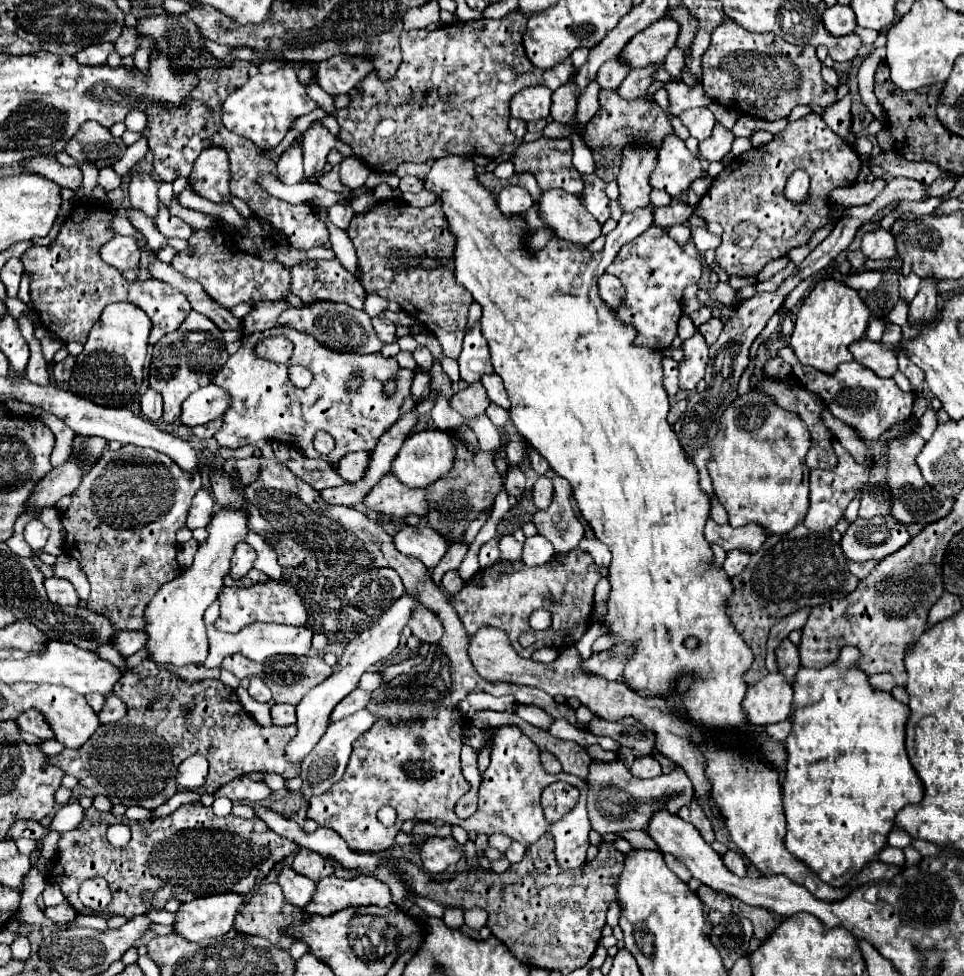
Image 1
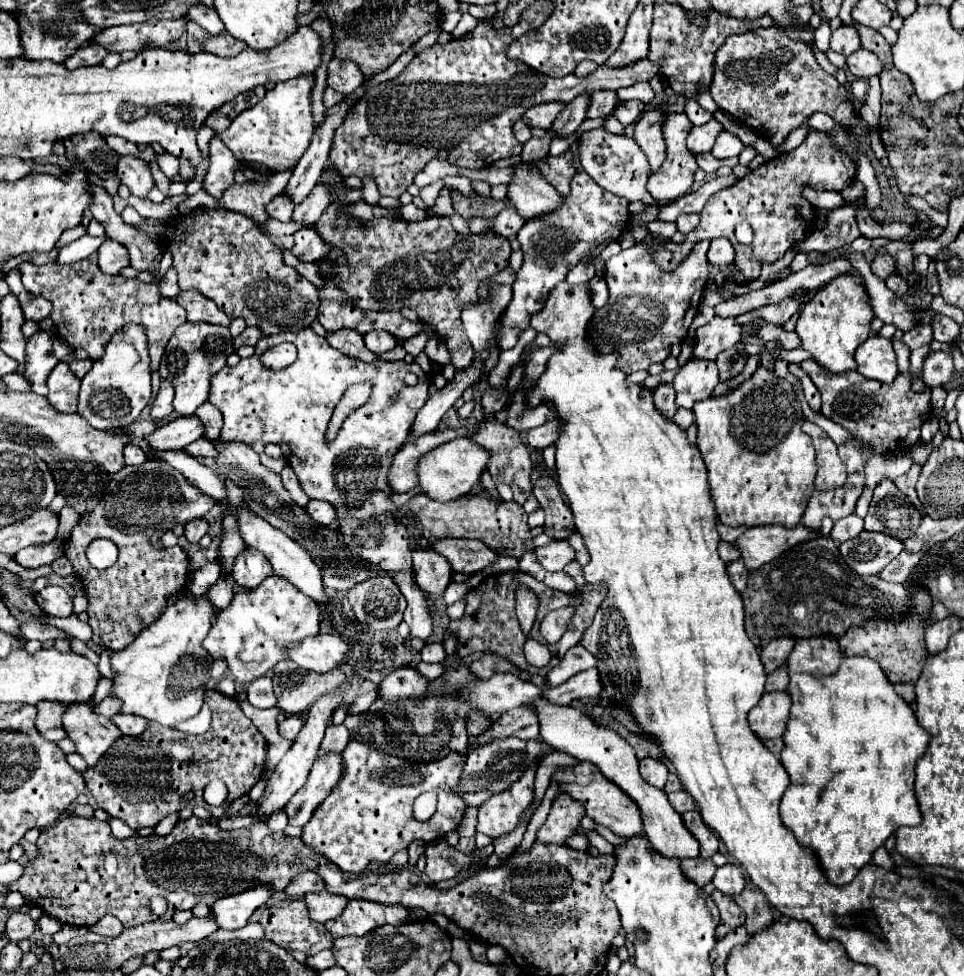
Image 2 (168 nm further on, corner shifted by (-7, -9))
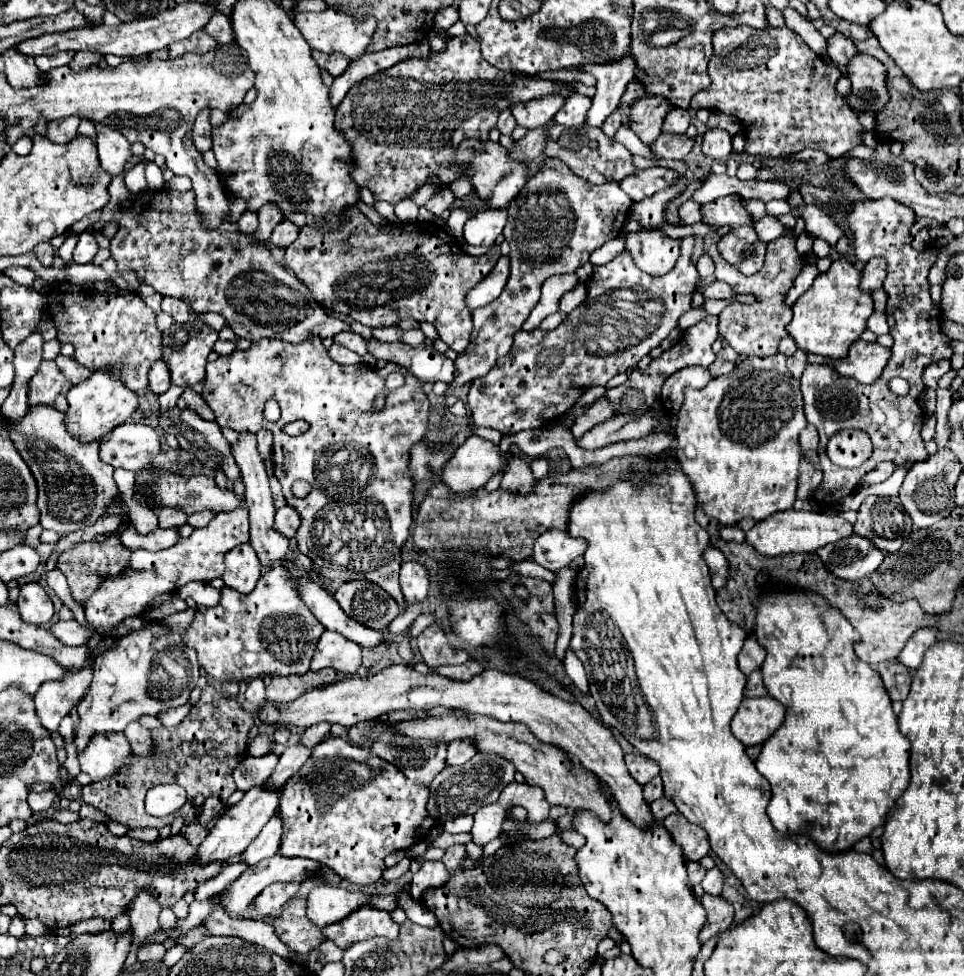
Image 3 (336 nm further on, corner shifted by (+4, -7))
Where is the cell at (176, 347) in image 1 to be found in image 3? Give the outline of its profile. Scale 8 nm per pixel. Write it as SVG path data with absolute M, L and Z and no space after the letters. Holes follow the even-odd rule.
M202 321L184 323L184 325L174 323L172 327L168 327L162 333L162 357L160 359L168 365L170 385L186 389L186 387L194 387L194 385L202 383L204 381L204 367L208 363L208 355L210 355L216 341L218 341L218 331L214 331L212 327L208 327Z

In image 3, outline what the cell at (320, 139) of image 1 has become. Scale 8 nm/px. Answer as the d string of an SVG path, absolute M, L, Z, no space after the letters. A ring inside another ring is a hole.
M282 219L282 221L274 227L270 241L272 241L272 245L288 247L292 241L296 241L298 233L300 233L300 227L298 227L298 225L294 225L290 219Z

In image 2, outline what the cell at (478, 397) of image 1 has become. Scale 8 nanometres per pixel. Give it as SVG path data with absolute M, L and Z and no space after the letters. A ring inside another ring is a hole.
M485 419L481 423L481 429L477 435L471 437L475 443L479 443L481 447L485 447L489 451L489 473L493 477L493 481L499 483L507 483L513 489L513 497L519 505L525 503L525 499L531 493L531 453L529 449L523 445L519 433L515 429L505 427L503 423L499 423L497 419Z

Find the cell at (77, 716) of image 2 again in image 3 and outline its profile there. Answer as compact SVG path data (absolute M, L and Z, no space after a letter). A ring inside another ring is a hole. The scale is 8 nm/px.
M96 733L86 745L86 749L78 753L78 761L80 761L80 769L88 773L92 781L100 781L100 779L112 777L112 773L122 765L122 759L126 759L130 753L132 749L122 733Z

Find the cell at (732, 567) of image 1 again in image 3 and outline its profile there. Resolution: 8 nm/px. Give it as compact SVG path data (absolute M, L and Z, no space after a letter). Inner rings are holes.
M708 547L704 553L704 561L708 563L714 589L722 589L722 585L726 585L726 581L728 581L728 559L724 557L724 553L720 549Z

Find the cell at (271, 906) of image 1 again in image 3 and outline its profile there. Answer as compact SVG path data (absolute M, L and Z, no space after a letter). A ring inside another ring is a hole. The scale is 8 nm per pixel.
M294 897L284 909L282 915L272 919L270 923L278 935L278 939L290 947L294 953L310 953L312 949L318 949L326 937L322 935L322 929L318 929L312 921L306 917L306 899Z

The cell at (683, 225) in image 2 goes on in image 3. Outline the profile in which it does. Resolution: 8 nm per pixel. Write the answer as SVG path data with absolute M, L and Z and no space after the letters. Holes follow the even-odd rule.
M694 201L682 203L680 209L678 209L678 217L680 217L680 223L682 223L682 225L698 223L698 221L700 221L700 205L694 203Z

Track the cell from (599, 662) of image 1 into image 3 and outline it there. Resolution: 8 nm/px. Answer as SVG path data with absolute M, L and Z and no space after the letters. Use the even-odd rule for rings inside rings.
M470 737L456 739L448 745L446 765L464 765L470 757L474 757L474 753L478 753L478 747L474 741L470 741Z

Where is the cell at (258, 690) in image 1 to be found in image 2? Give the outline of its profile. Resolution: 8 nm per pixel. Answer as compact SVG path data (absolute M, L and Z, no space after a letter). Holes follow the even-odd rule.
M261 677L253 683L249 683L247 685L247 699L253 707L259 707L259 709L275 707L277 699L275 699L275 693L273 693L273 687L271 687L271 679Z

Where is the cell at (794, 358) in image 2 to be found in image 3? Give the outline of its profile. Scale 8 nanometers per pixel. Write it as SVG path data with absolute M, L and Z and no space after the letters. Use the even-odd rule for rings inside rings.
M862 339L850 345L850 355L842 361L826 361L824 357L812 353L807 355L808 363L834 365L838 373L852 377L858 383L874 383L882 375L888 359L890 349L882 347L880 343L866 343Z

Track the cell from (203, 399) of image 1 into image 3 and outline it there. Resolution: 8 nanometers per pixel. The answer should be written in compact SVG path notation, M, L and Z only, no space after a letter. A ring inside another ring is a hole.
M124 423L112 429L100 445L102 461L112 467L124 467L130 471L150 469L154 457L162 449L162 433L150 425Z

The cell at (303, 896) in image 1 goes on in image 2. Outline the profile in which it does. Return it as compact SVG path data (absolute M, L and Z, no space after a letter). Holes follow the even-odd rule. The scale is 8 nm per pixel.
M321 891L317 893L309 893L305 895L305 903L309 907L309 917L317 923L327 923L331 919L337 919L341 915L341 911L345 911L345 905L349 903L343 895L333 895L329 891Z

